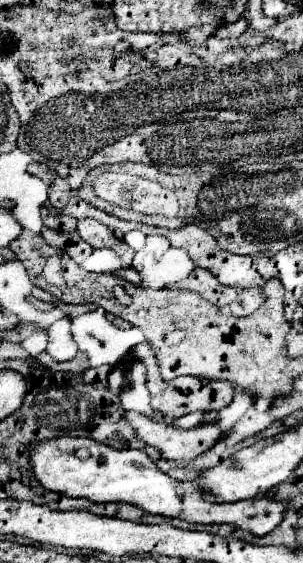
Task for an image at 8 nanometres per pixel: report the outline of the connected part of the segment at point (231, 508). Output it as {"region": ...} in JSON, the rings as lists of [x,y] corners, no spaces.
{"region":[[[54,437],[28,447],[28,459],[36,481],[68,497],[84,497],[94,503],[132,503],[152,515],[178,517],[192,523],[232,523],[254,535],[270,533],[280,521],[284,505],[266,497],[246,499],[240,503],[214,503],[210,495],[198,493],[192,481],[182,483],[162,473],[156,463],[136,449],[114,449],[88,437]]]}

